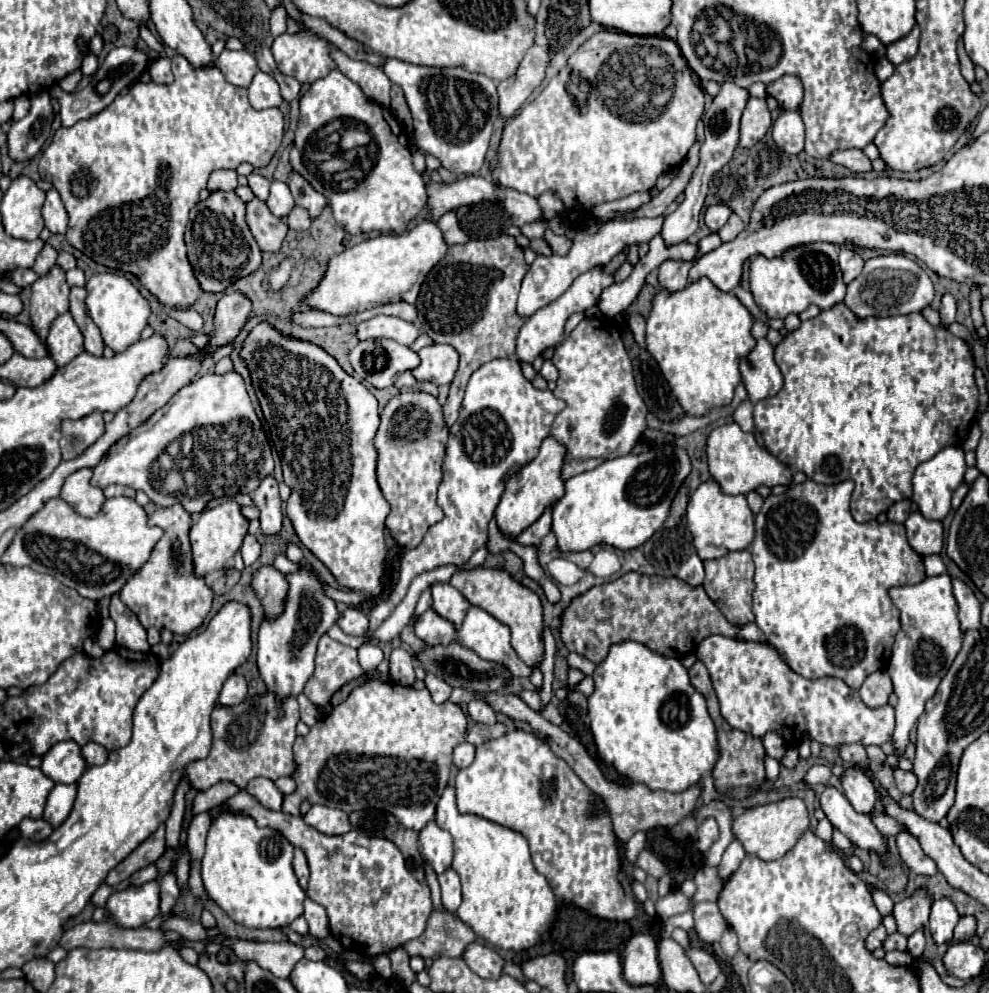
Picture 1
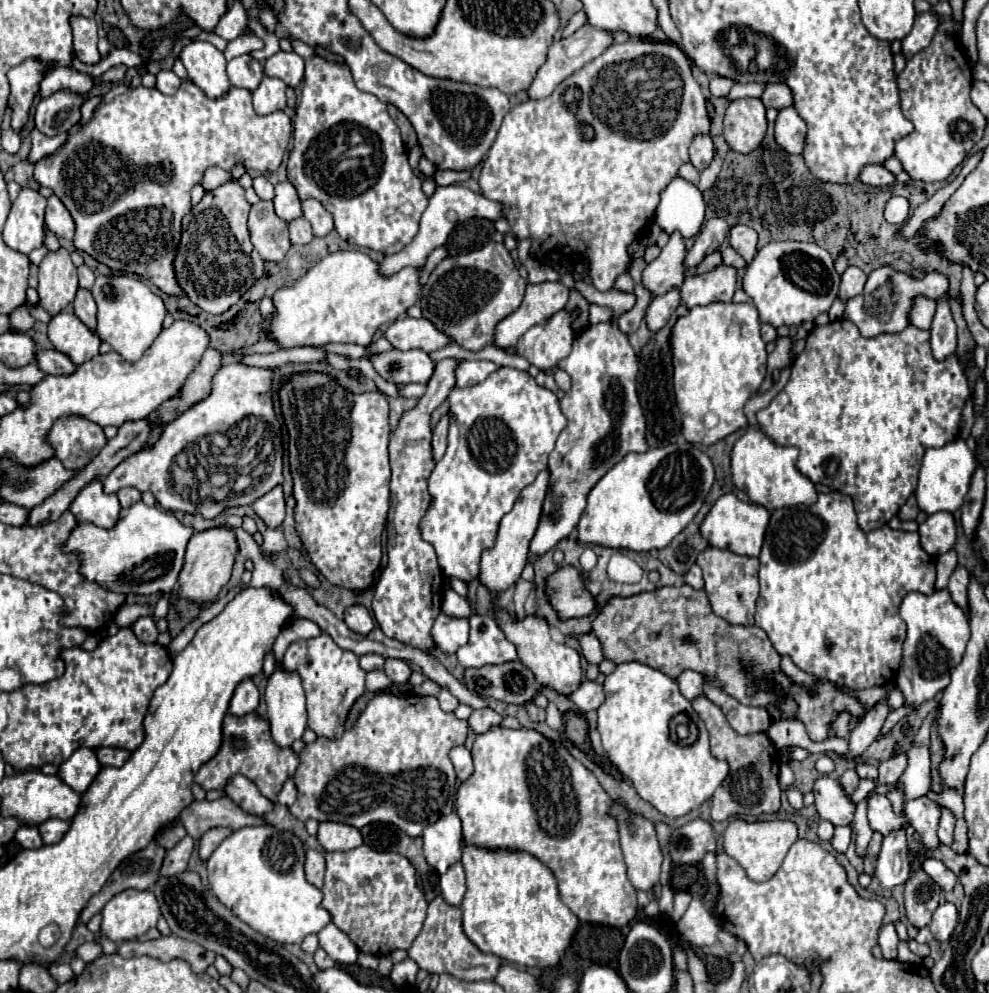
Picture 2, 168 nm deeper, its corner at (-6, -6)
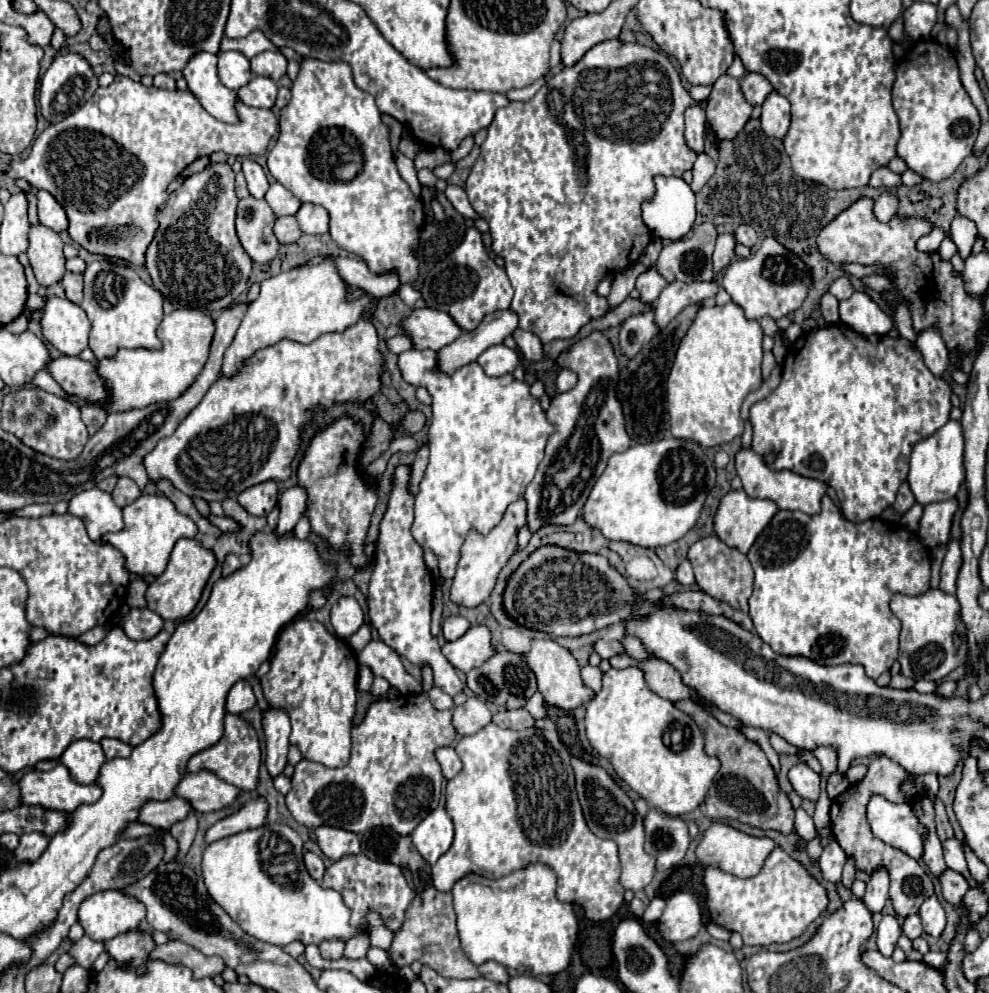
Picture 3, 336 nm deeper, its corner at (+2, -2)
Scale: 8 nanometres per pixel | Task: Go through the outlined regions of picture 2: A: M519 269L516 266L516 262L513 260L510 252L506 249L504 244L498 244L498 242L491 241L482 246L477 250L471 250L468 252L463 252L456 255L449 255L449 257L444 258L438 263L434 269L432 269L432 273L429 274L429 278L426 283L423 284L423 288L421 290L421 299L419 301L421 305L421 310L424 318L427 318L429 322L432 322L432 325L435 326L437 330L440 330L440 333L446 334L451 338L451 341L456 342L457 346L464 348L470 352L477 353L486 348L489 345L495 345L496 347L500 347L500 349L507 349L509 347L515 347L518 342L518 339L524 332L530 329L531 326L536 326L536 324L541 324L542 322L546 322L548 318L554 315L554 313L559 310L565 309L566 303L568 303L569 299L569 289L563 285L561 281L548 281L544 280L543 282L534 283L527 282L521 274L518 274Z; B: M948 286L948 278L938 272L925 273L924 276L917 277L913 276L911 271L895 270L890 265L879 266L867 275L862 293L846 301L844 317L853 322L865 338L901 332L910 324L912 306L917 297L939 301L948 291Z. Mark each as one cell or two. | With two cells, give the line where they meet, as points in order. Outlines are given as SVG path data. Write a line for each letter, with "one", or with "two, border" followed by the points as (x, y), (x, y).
A: two, border (527, 282), (519, 306), (504, 317), (495, 327), (493, 334), (494, 343)
B: one

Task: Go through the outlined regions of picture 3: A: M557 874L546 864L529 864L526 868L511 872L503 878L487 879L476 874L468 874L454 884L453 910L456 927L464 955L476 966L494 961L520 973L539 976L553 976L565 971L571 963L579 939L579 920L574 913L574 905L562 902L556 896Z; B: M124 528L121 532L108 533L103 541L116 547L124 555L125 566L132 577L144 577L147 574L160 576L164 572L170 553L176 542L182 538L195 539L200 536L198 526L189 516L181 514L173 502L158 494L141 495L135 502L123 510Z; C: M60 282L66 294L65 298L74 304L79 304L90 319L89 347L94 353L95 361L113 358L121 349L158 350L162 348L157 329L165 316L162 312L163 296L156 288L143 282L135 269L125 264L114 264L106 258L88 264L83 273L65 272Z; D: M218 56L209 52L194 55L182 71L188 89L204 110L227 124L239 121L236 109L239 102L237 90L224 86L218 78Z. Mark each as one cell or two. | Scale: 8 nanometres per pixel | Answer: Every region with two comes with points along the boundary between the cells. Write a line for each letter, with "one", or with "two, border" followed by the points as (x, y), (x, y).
A: one
B: one
C: two, border (83, 273), (82, 289), (80, 304)
D: one

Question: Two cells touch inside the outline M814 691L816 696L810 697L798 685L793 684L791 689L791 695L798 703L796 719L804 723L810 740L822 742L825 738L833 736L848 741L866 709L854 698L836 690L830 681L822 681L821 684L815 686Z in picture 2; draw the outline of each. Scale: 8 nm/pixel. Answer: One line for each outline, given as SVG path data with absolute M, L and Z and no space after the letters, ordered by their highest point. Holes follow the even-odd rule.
M822 681L815 686L815 697L810 697L804 689L793 684L791 695L798 703L796 719L804 723L812 742L822 742L831 737L830 720L840 711L847 711L861 719L863 706L854 698L839 692L830 681Z
M840 711L830 720L831 735L848 741L858 722L859 718L855 715L847 711Z

